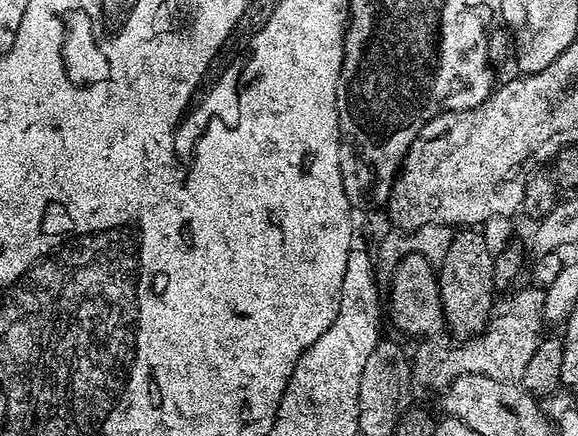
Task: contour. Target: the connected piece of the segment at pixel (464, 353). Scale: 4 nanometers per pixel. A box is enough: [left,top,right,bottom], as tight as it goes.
[410,284,545,392]

